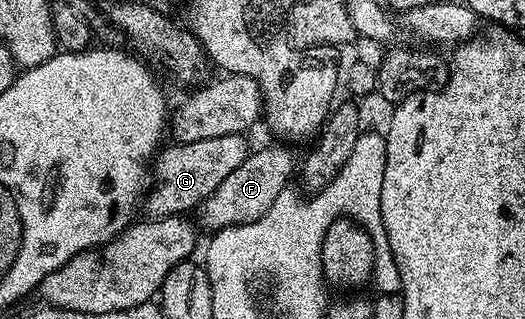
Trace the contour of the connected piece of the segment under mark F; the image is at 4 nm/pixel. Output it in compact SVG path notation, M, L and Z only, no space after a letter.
M284 143L276 144L280 145L260 149L257 153L256 150L249 152L242 167L237 167L232 174L226 175L226 179L222 179L222 183L218 183L216 190L205 199L199 210L201 226L204 224L208 231L225 229L231 225L250 223L270 211L274 199L278 199L278 195L282 195L282 191L289 188L288 180L291 177L293 180L296 169L296 158L294 159L291 151L287 149L289 146Z

